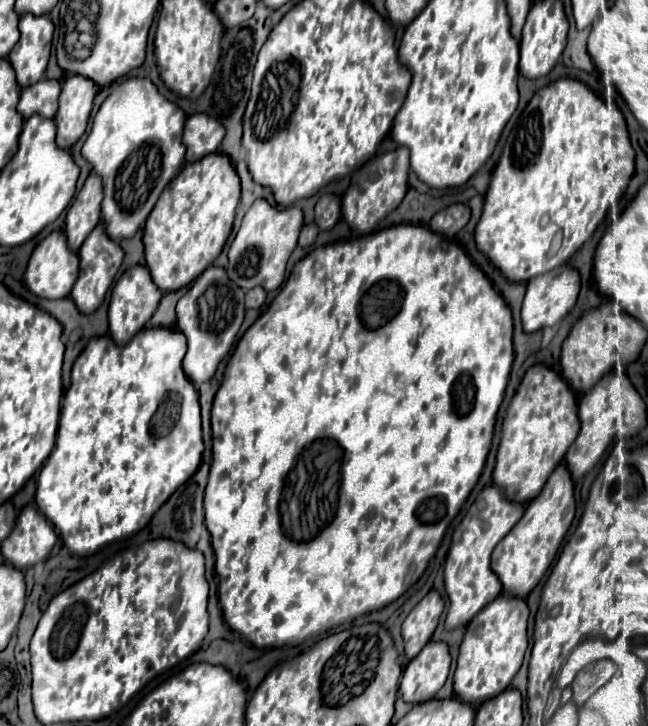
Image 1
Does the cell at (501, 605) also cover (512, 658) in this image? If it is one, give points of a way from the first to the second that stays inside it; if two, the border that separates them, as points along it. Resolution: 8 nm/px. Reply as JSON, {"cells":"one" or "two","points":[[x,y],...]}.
{"cells":"one","points":[[501,627],[504,637],[492,649],[498,656]]}

